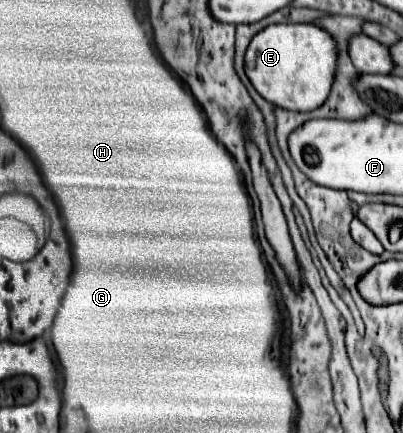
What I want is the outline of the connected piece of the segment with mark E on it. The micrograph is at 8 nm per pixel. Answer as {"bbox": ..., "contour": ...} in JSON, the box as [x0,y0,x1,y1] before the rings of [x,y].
{"bbox":[245,23,337,111],"contour":[[[281,23],[259,31],[245,55],[245,73],[269,103],[289,111],[313,111],[331,93],[337,65],[337,43],[315,23]]]}

